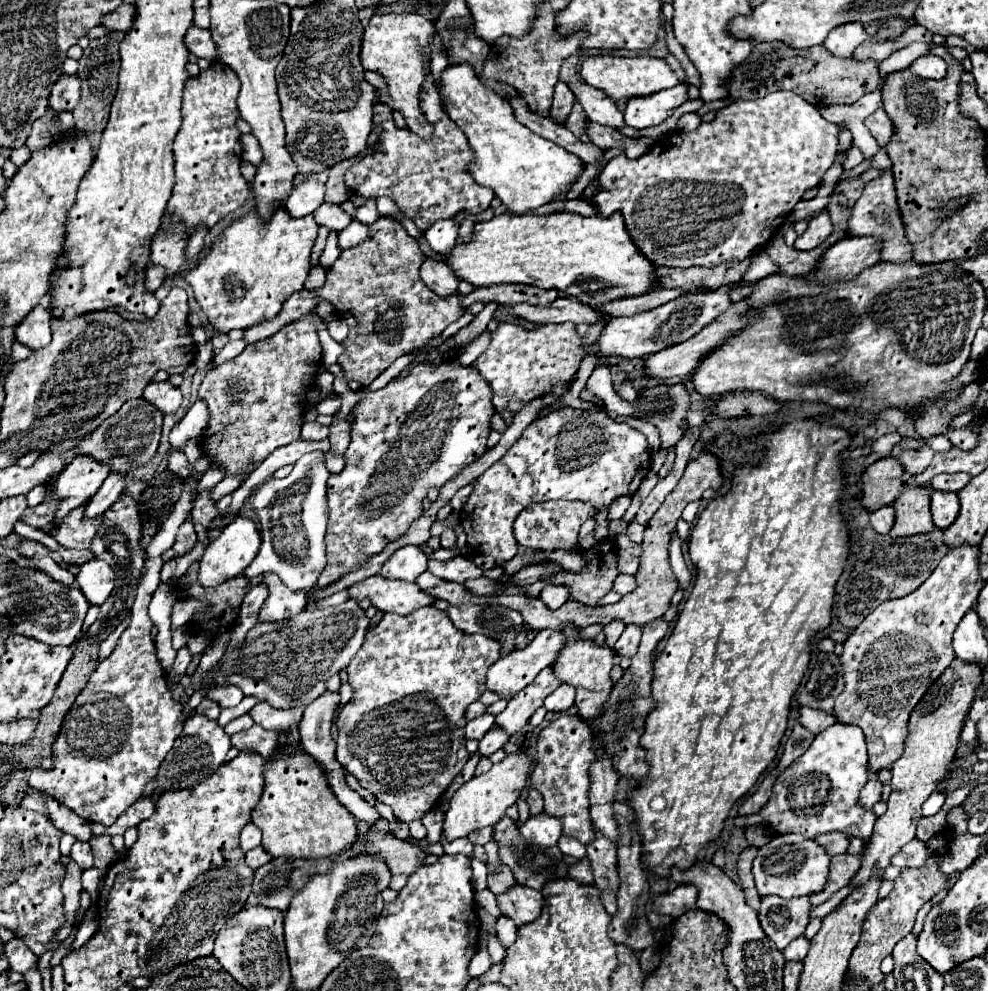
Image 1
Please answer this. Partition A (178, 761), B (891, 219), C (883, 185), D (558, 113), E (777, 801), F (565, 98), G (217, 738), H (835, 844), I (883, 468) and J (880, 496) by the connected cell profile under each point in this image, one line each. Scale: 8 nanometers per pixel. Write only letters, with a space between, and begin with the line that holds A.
A G
B C
D F
E
H
I J

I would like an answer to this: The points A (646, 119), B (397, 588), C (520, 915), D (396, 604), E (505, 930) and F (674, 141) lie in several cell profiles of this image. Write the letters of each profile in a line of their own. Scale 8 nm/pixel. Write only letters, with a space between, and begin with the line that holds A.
A
B D
C
E
F

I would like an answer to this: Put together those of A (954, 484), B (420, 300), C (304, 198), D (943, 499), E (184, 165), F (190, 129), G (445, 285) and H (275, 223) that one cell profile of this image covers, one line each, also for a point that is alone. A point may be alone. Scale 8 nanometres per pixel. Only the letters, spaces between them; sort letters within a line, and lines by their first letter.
A
B
C
D
E F
G
H

